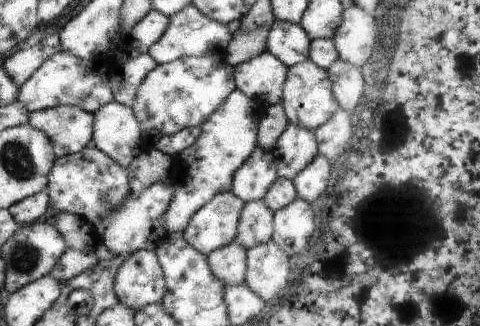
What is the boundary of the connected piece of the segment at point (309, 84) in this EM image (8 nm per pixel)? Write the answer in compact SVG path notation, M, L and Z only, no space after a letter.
M309 58L308 61L290 67L281 107L287 116L288 125L298 125L314 132L319 126L330 121L340 106L334 95L330 75Z

